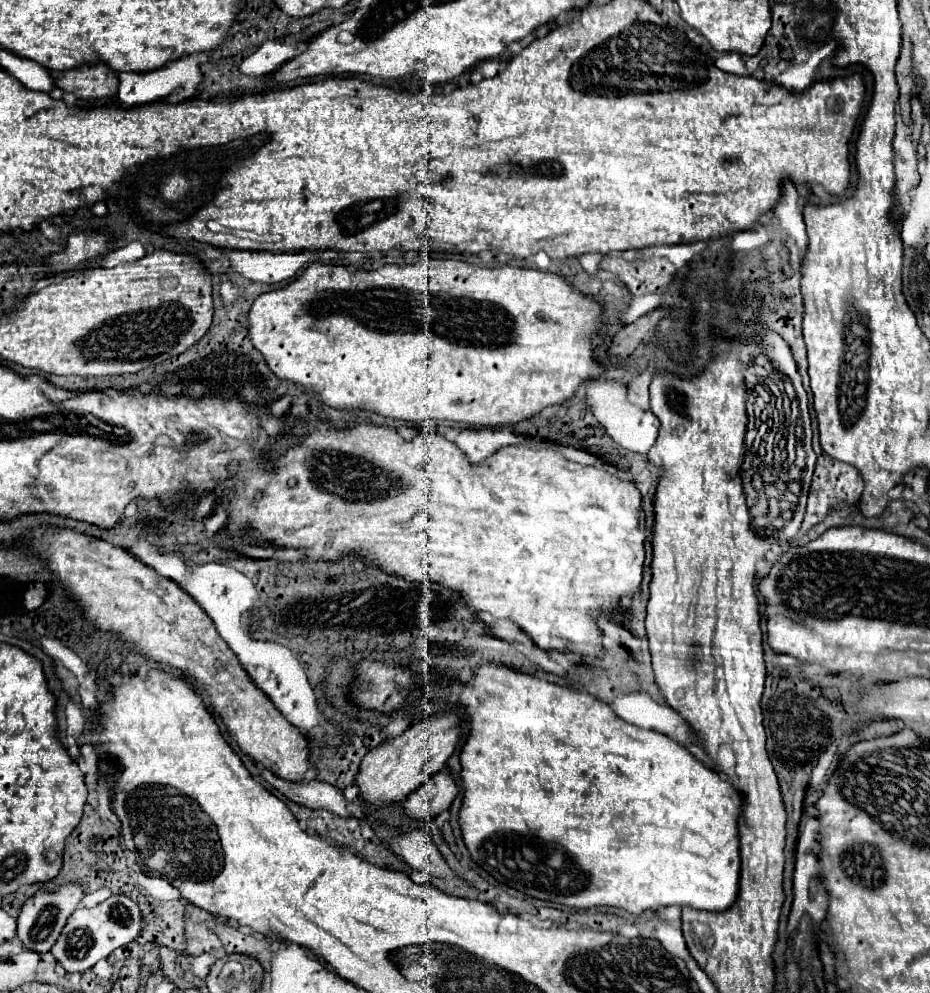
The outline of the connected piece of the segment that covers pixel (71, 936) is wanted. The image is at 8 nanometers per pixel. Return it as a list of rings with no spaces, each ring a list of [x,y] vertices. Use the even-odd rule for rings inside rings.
[[[112,895],[92,909],[82,907],[76,909],[68,917],[68,923],[64,925],[50,953],[56,957],[58,965],[66,969],[66,973],[84,973],[92,969],[100,959],[106,959],[114,949],[132,943],[142,933],[142,929],[144,929],[144,917],[140,907],[128,895]]]

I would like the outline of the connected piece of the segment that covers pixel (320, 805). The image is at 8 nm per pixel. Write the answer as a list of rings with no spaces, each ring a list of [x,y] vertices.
[[[264,771],[262,773],[264,781],[268,781],[276,791],[280,791],[284,797],[288,797],[290,801],[308,807],[308,809],[328,809],[340,817],[350,817],[348,813],[348,801],[344,799],[342,791],[322,783],[318,779],[314,781],[300,781],[300,783],[292,783],[292,781],[284,781],[278,779],[274,773]]]

